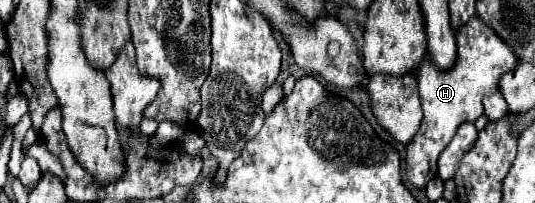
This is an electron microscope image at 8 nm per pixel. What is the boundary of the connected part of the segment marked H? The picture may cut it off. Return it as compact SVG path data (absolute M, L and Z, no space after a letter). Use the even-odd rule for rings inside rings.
M471 17L457 33L457 63L449 71L437 71L425 57L415 69L423 121L417 135L407 145L407 175L411 183L423 187L437 173L437 157L453 139L461 123L475 123L483 115L483 97L499 93L499 81L505 73L515 69L519 57L489 25L479 17Z

